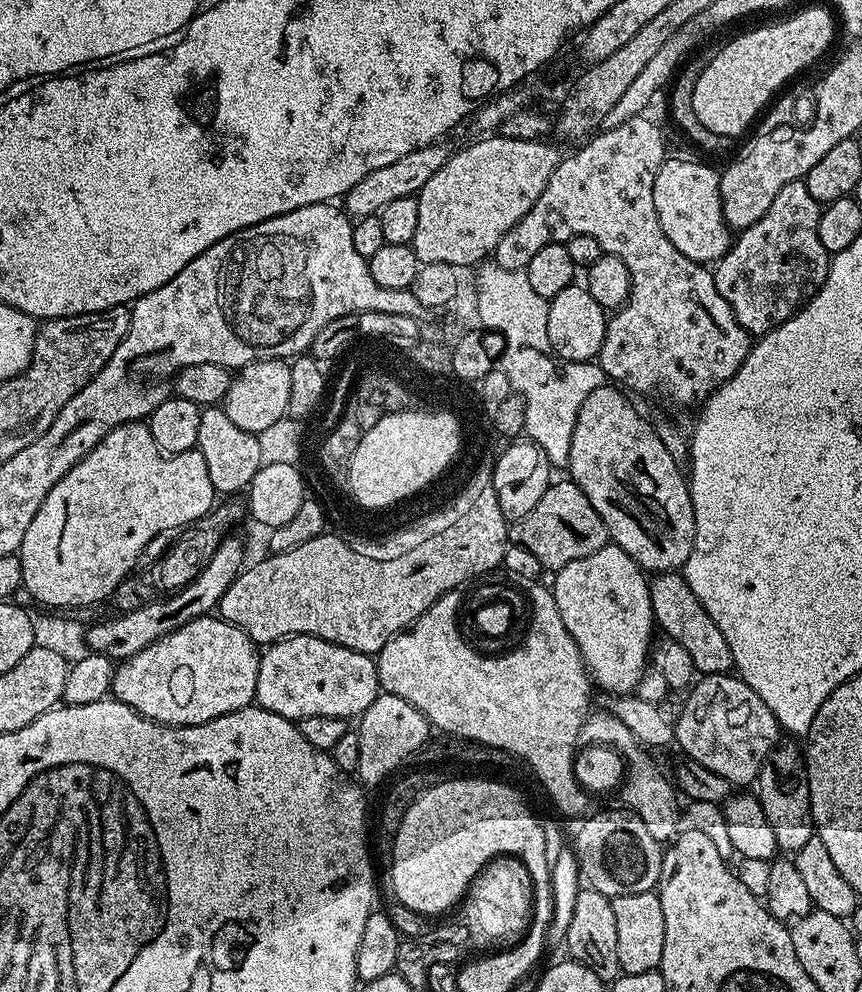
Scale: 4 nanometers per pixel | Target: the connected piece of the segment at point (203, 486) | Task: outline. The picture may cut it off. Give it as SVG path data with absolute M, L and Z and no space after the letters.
M147 423L120 424L116 428L112 428L110 434L106 434L106 438L102 438L98 442L98 446L94 446L94 450L90 450L90 454L86 454L79 460L79 462L52 487L50 494L46 494L42 506L38 506L38 514L34 514L30 526L26 526L26 538L22 538L20 551L18 553L20 561L22 562L24 586L30 590L37 605L49 604L47 607L52 610L75 610L84 608L87 604L100 604L104 602L104 599L106 599L108 595L111 597L119 584L127 579L133 569L141 563L139 560L140 555L144 552L144 547L146 547L155 536L160 536L163 532L170 531L171 528L173 528L173 530L179 530L194 523L195 520L202 519L207 512L212 511L217 500L218 494L210 482L209 472L206 471L206 458L202 458L200 451L193 450L191 452L183 452L182 454L168 454L160 449L158 442L154 442L154 434L150 434Z

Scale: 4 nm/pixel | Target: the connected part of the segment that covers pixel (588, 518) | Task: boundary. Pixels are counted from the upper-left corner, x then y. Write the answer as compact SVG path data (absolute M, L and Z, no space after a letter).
M563 479L549 483L538 506L526 518L511 521L508 529L509 541L530 550L544 570L558 570L570 562L578 562L578 558L586 558L586 554L594 554L594 550L602 550L610 542L598 510L590 506L590 498L571 479Z

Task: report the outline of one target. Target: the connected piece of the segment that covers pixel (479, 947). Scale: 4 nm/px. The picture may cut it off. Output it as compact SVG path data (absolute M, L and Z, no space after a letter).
M497 856L472 880L461 906L460 913L453 911L444 918L446 920L437 921L436 926L431 925L417 936L401 939L401 946L422 948L426 958L424 970L428 974L438 965L461 963L466 958L463 956L472 952L476 953L470 955L507 950L524 939L535 909L535 892L529 870L515 856Z

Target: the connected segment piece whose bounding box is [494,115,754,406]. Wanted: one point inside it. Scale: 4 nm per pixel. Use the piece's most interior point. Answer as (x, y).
(675, 335)

